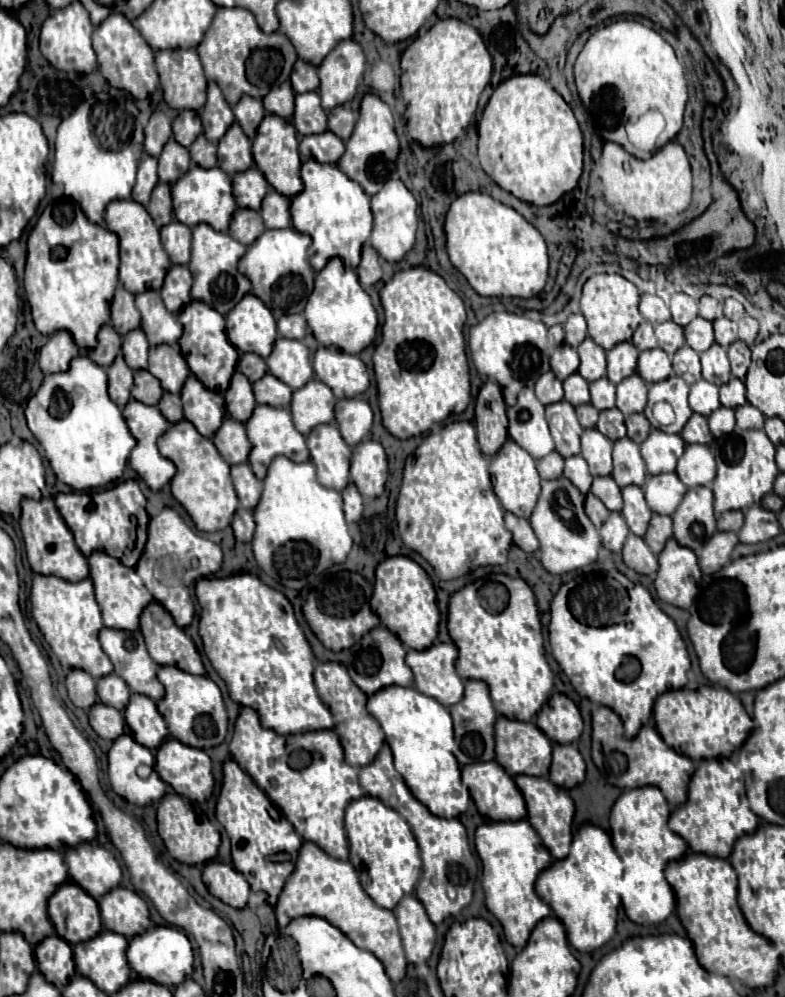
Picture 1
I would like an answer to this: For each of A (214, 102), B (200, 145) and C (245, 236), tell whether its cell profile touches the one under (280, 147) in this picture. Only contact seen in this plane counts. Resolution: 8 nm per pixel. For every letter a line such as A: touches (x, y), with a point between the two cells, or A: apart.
A: apart
B: apart
C: apart

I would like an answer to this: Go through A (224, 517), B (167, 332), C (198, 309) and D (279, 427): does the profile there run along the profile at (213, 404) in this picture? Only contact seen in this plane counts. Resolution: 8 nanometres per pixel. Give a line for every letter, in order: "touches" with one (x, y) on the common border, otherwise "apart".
A: touches (197, 429)
B: apart
C: touches (205, 385)
D: apart

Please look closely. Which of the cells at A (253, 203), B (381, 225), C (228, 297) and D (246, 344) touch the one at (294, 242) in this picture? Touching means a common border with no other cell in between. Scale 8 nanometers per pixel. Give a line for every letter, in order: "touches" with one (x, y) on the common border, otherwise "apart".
A: apart
B: apart
C: touches (244, 273)
D: touches (264, 305)

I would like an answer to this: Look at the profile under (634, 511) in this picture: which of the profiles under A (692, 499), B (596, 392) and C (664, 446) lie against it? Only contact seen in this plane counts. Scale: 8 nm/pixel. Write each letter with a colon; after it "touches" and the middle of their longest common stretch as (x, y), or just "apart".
A: apart
B: apart
C: apart

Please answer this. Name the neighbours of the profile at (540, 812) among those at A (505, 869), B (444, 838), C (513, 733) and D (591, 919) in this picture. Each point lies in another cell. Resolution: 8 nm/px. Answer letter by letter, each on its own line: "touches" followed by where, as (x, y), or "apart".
A: touches (537, 835)
B: apart
C: touches (530, 775)
D: touches (568, 851)

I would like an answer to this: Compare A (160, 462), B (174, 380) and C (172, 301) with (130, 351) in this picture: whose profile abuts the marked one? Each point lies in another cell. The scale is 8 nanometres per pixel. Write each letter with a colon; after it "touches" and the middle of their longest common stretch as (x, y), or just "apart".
A: apart
B: touches (147, 357)
C: apart

